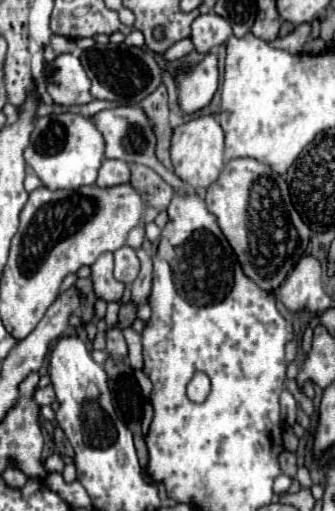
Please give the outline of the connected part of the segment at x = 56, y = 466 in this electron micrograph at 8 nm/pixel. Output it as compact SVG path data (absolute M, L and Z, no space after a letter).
M53 453L51 457L47 457L47 459L45 459L43 467L45 467L45 471L47 471L47 473L61 473L61 471L63 471L63 459L61 459L61 455Z

